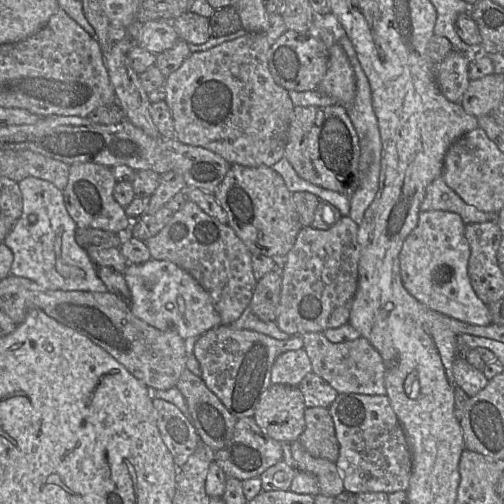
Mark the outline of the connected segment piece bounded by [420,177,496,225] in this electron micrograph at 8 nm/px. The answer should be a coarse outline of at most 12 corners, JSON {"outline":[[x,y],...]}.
{"outline":[[442,177],[427,187],[420,210],[453,212],[465,225],[496,216],[465,203]]}

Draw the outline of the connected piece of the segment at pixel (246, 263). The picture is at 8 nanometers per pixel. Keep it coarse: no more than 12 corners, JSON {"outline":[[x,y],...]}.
{"outline":[[187,199],[144,241],[188,272],[223,325],[250,305],[252,253]]}

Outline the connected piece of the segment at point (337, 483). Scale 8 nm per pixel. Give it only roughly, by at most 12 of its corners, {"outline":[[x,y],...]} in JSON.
{"outline":[[299,440],[290,447],[295,469],[315,475],[320,494],[344,491],[336,463],[311,456]]}

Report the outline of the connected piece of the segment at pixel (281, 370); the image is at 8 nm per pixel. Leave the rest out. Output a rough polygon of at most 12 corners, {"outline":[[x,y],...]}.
{"outline":[[303,348],[276,358],[271,383],[298,387],[312,365]]}

